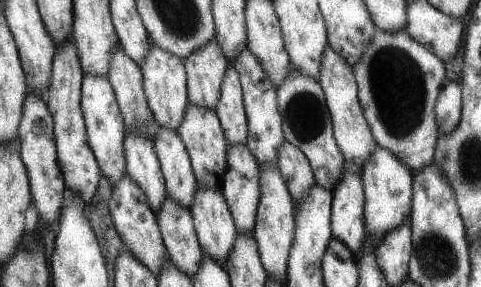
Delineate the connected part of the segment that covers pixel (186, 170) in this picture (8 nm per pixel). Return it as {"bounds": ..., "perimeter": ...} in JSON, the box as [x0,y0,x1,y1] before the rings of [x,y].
{"bounds":[153,127,196,209],"perimeter":[[[161,127],[155,133],[153,145],[163,174],[166,197],[190,209],[196,179],[181,138],[175,131]]]}

